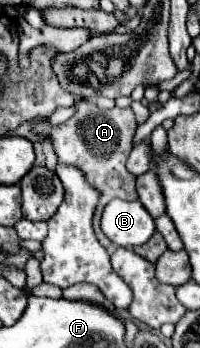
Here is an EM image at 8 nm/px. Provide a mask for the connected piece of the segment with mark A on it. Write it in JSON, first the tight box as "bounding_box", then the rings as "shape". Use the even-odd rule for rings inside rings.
{"bounding_box":[32,99,138,249],"shape":[[[76,99],[74,107],[76,107],[76,113],[66,123],[52,125],[48,119],[40,119],[40,121],[32,123],[32,131],[36,135],[40,135],[40,141],[50,137],[56,157],[58,157],[58,163],[74,165],[74,167],[82,169],[82,173],[86,175],[90,185],[94,185],[94,189],[100,191],[100,203],[96,207],[96,237],[108,249],[112,243],[100,229],[102,209],[114,197],[128,199],[128,201],[138,197],[136,187],[134,187],[136,177],[132,173],[128,173],[128,169],[126,169],[126,159],[132,151],[132,137],[134,137],[138,123],[134,119],[132,109],[114,107],[110,111],[104,111],[86,99]]]}

